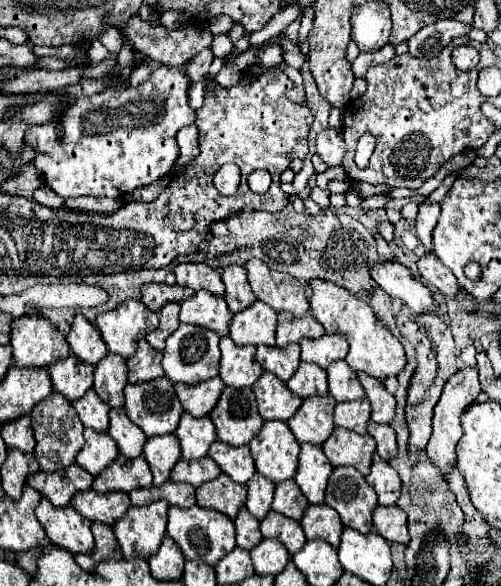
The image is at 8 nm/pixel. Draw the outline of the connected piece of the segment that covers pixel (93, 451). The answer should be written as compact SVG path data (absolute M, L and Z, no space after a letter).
M84 430L84 434L86 446L82 448L82 454L78 454L76 464L90 472L92 476L96 476L118 458L118 446L108 432Z

